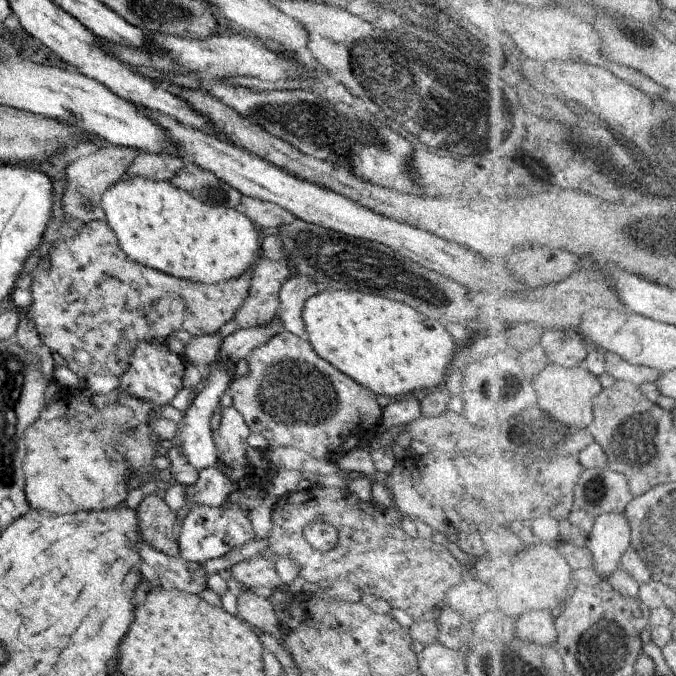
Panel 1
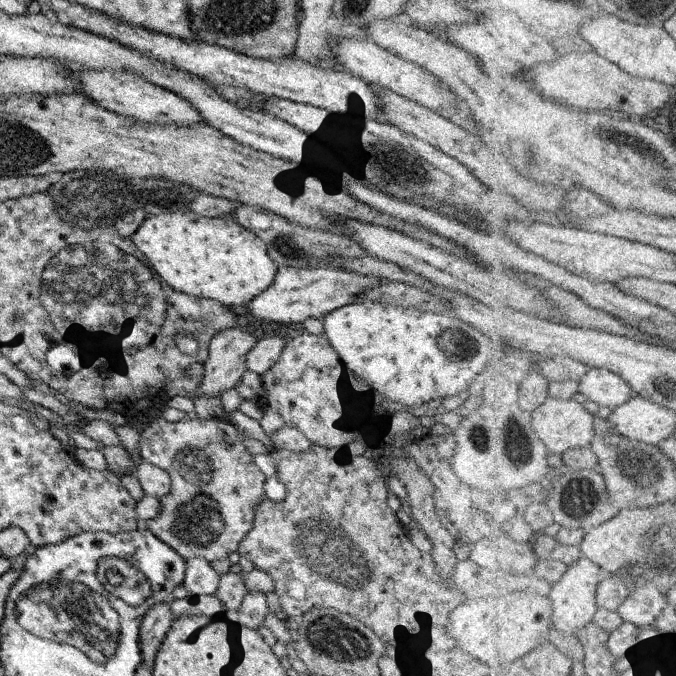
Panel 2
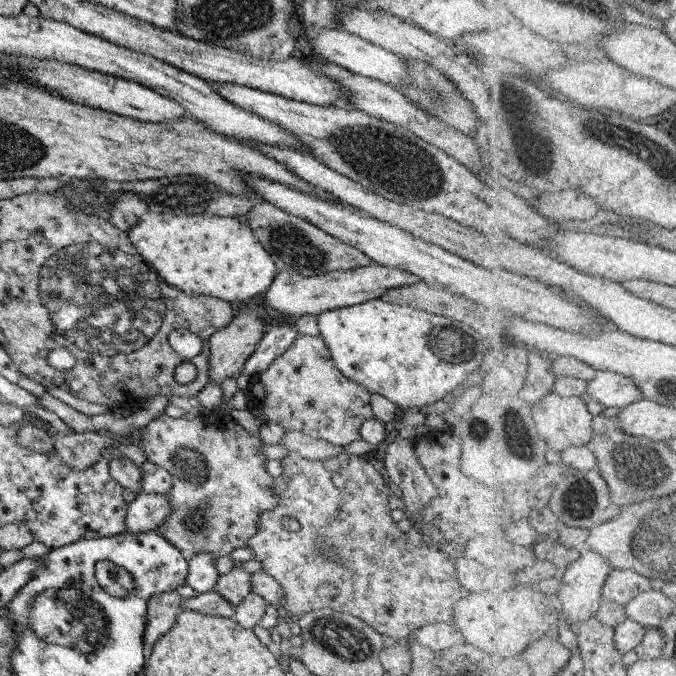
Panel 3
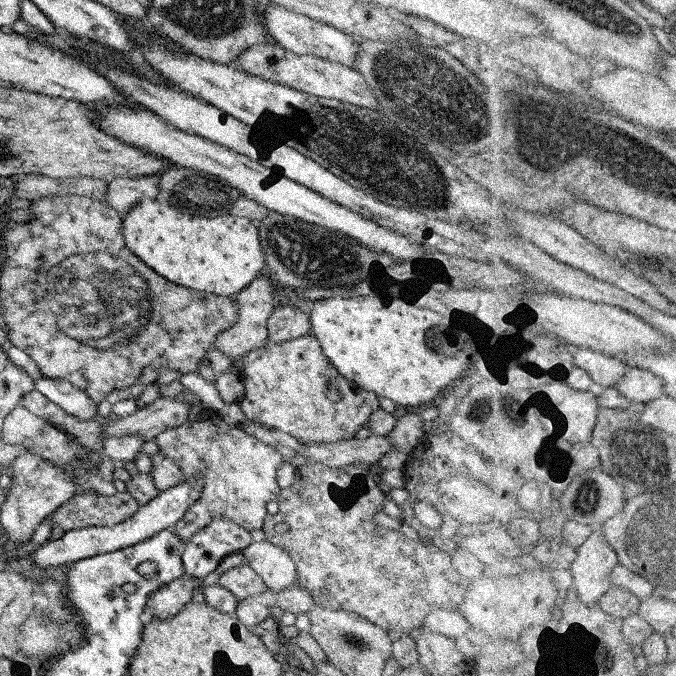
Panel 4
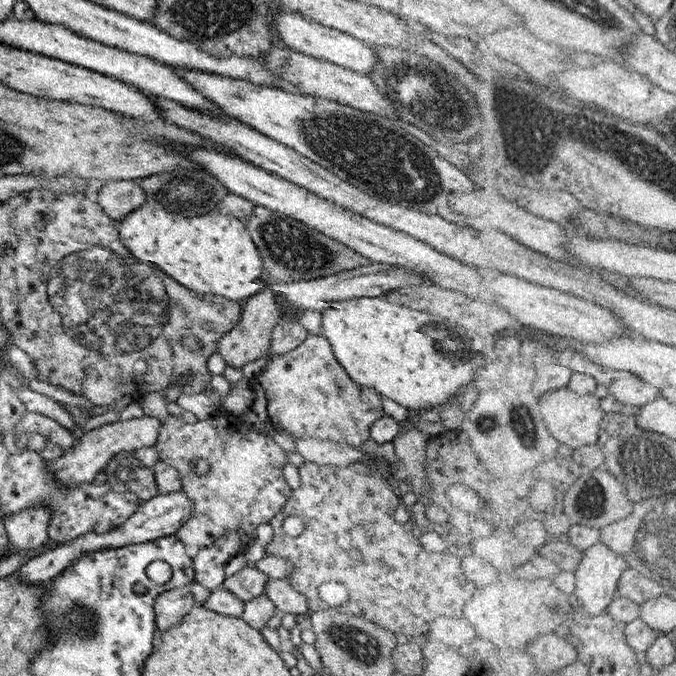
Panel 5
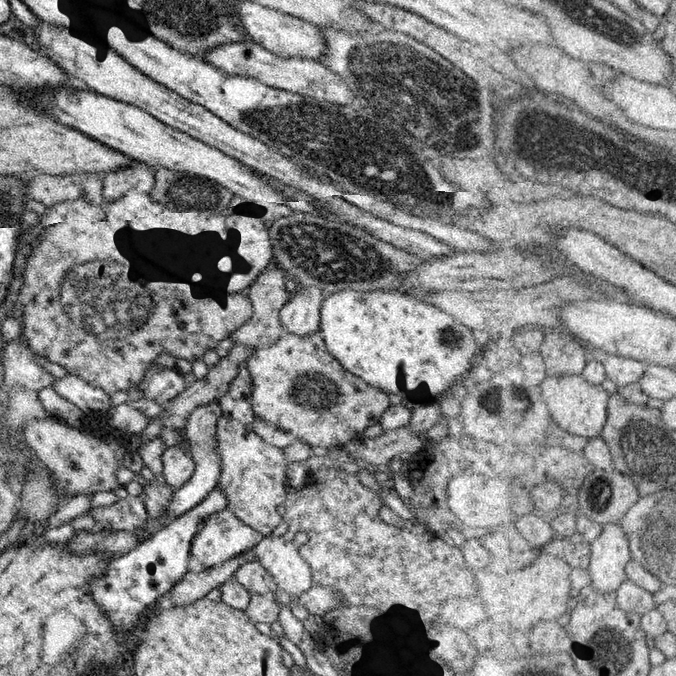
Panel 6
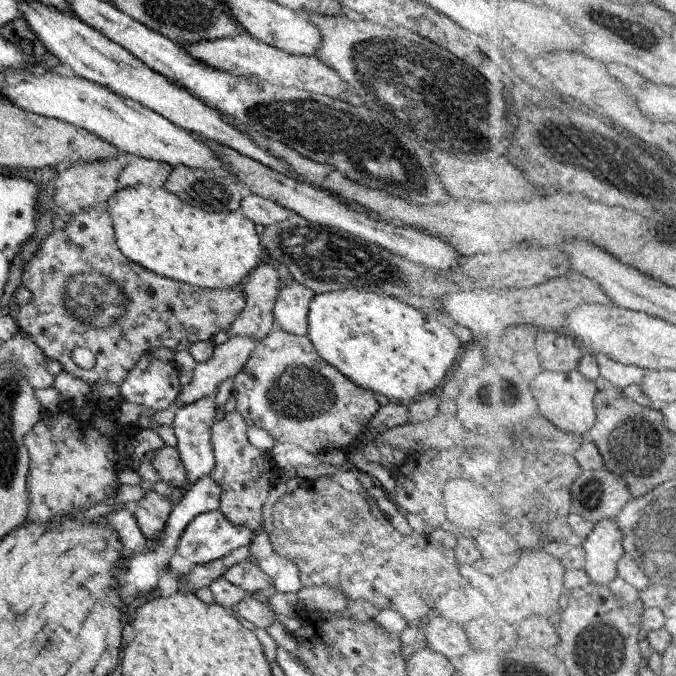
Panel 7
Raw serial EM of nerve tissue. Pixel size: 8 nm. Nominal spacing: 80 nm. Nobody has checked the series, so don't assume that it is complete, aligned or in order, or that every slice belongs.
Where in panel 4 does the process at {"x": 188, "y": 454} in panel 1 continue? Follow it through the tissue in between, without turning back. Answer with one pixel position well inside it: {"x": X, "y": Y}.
{"x": 169, "y": 506}

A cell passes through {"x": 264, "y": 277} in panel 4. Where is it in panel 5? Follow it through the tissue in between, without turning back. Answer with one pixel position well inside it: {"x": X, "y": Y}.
{"x": 250, "y": 341}

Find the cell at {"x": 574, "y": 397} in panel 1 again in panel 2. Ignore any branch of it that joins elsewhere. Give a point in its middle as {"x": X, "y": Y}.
{"x": 563, "y": 424}

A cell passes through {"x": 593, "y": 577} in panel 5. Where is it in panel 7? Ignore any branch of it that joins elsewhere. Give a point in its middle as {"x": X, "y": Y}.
{"x": 604, "y": 549}

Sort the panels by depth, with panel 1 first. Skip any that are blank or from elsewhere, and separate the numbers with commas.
1, 7, 6, 4, 5, 3, 2

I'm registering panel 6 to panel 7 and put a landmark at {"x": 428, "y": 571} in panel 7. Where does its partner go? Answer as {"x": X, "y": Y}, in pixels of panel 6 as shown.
{"x": 438, "y": 570}

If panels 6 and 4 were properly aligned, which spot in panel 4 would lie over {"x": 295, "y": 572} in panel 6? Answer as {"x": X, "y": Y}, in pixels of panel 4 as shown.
{"x": 285, "y": 573}

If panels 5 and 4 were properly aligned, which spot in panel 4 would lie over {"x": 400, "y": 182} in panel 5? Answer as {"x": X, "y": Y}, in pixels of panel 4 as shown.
{"x": 408, "y": 184}

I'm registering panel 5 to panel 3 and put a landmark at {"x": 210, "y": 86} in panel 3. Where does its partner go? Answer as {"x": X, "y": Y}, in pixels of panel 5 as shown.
{"x": 202, "y": 84}

